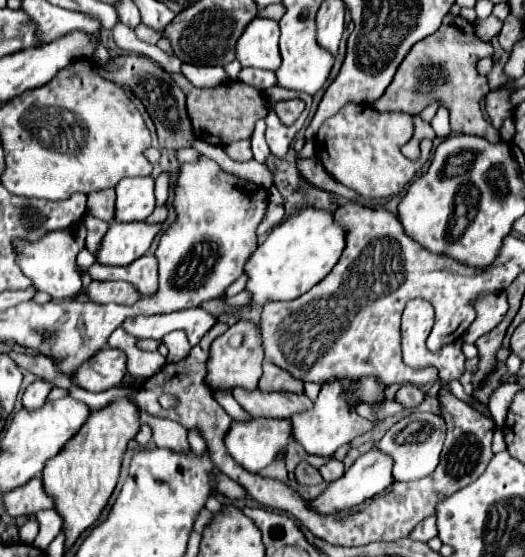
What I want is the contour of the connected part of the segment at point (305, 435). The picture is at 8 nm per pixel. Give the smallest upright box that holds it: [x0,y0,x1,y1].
[291,379,385,457]

